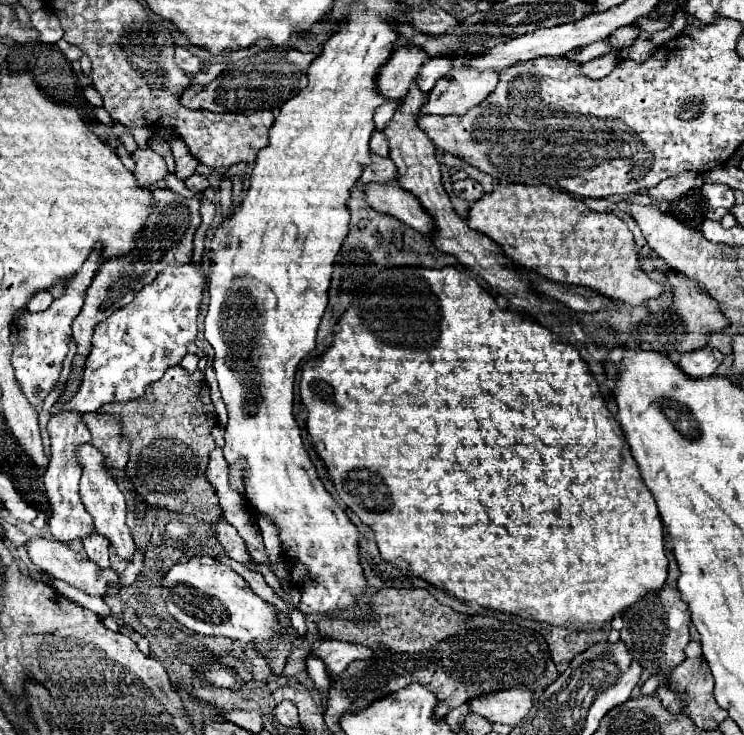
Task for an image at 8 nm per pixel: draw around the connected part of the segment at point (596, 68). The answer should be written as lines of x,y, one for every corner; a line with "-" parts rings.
607,52
599,58
593,58
587,64
581,64
581,72
593,80
601,80
605,78
605,74
609,74
617,64
621,62
621,54
619,52

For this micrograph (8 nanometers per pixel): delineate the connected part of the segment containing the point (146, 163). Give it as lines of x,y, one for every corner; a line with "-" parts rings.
151,148
135,150
131,158
135,162
133,174
135,174
135,180
137,180
137,186
149,188
151,184
165,178
165,174
167,174
165,160
159,154
155,154

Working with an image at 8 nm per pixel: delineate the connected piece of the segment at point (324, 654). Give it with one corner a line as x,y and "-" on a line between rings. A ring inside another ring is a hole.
319,640
317,648
313,648
313,654
317,654
325,662
329,674
339,674
345,670
345,666
349,666
349,662
369,658
371,650
339,640

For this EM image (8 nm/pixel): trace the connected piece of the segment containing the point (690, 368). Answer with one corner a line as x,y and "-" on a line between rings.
701,348
701,350
695,350
693,354
683,354
677,366
689,378
707,378
719,368
721,362
723,362
723,354
719,350

